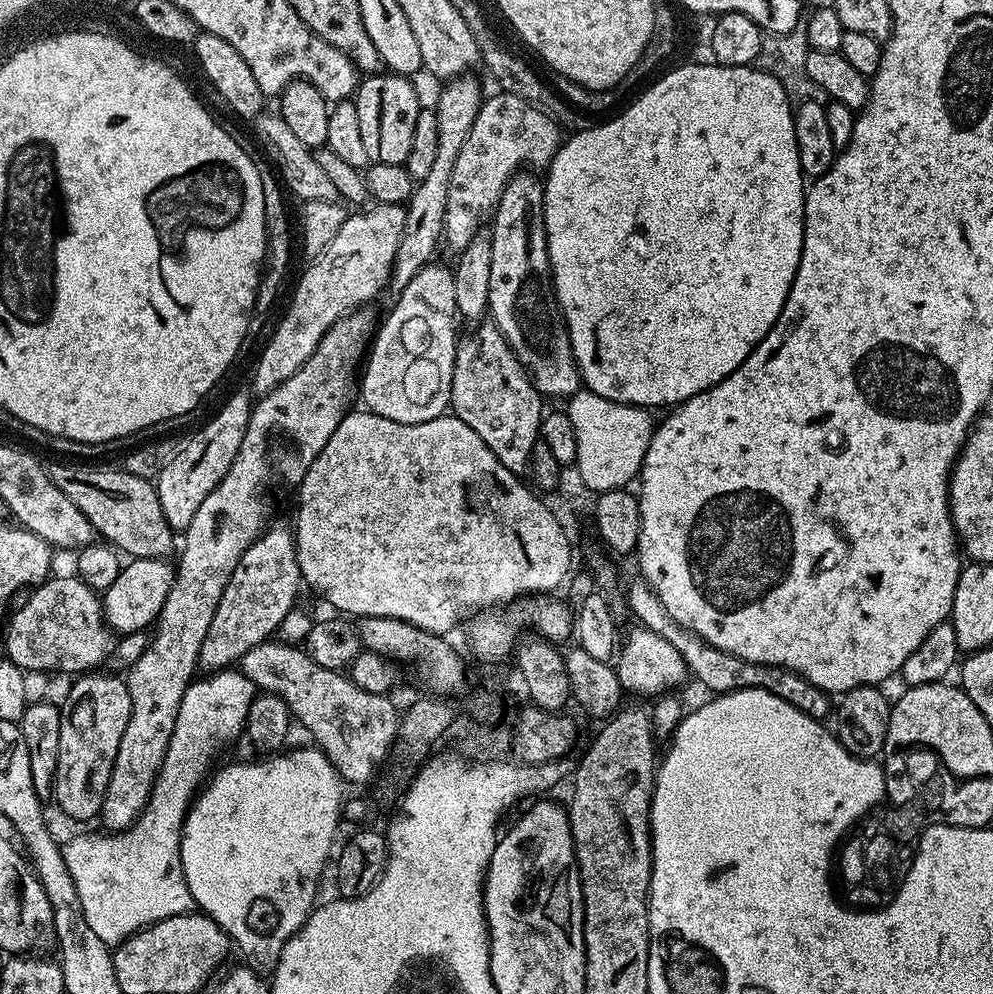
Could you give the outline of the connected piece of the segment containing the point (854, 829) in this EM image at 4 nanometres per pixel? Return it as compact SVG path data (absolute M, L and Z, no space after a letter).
M864 813L854 818L848 830L837 834L831 840L832 848L829 848L830 863L826 868L826 880L830 882L837 900L845 907L861 906L867 911L881 915L900 899L910 875L910 866L914 866L917 857L912 856L912 860L896 860L896 864L892 864L892 860L884 860L884 864L880 864L880 860L872 860L872 848L864 844L864 840L868 840L868 832L860 828L860 820L864 820Z

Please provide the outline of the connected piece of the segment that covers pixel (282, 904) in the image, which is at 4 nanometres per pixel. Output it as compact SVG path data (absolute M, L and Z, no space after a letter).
M315 746L296 748L292 753L284 750L260 759L264 760L228 764L207 781L203 791L193 799L188 817L184 819L180 857L193 905L228 933L235 947L236 944L240 947L247 967L261 974L271 974L276 970L286 942L295 936L308 921L312 909L317 907L320 875L328 859L330 864L337 847L336 831L342 823L346 794L340 789L340 773Z

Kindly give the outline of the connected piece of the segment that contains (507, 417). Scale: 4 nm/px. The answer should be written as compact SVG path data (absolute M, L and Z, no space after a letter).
M484 323L479 325L481 328L473 336L459 337L454 358L450 412L466 422L466 426L470 426L470 430L474 430L474 434L490 446L494 458L498 458L506 470L524 474L533 463L532 451L540 440L542 397L503 334L495 324Z

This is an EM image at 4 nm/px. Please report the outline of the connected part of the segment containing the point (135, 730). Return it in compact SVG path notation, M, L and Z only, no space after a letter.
M364 306L359 310L343 316L318 342L314 354L290 378L286 378L274 390L263 393L253 403L250 422L246 426L246 434L242 438L242 446L238 446L238 454L230 466L228 473L206 494L202 506L190 518L190 526L183 529L184 549L180 552L180 564L175 565L176 578L170 594L160 611L160 619L154 625L154 635L150 646L134 662L134 666L126 673L130 690L130 722L126 722L126 730L122 734L122 746L118 746L118 758L114 764L111 780L108 783L106 798L100 807L99 823L109 833L124 832L136 823L136 819L148 807L148 799L152 793L154 782L162 770L162 762L166 758L166 750L170 746L170 734L174 734L174 722L178 718L178 706L186 694L188 685L193 683L200 663L202 642L206 638L206 630L210 630L210 622L214 622L214 610L218 610L218 602L230 582L230 574L238 566L242 554L257 536L265 531L264 519L268 516L268 495L272 488L288 488L298 486L306 474L306 470L318 458L318 454L330 442L330 434L338 430L338 422L348 415L353 407L354 388L348 385L352 371L357 371L366 345L378 324L378 316L371 312L371 307Z

